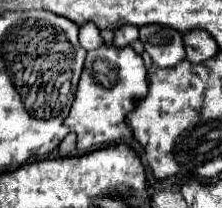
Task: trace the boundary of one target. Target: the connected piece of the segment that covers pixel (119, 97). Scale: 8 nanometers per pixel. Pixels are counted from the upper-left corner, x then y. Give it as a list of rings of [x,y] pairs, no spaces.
[[[100,45],[98,49],[88,51],[84,71],[76,89],[76,99],[66,119],[66,125],[78,135],[78,151],[88,153],[112,143],[132,139],[132,129],[120,125],[124,125],[126,115],[134,111],[136,103],[146,97],[146,93],[146,65],[130,45],[122,49],[114,45]]]

